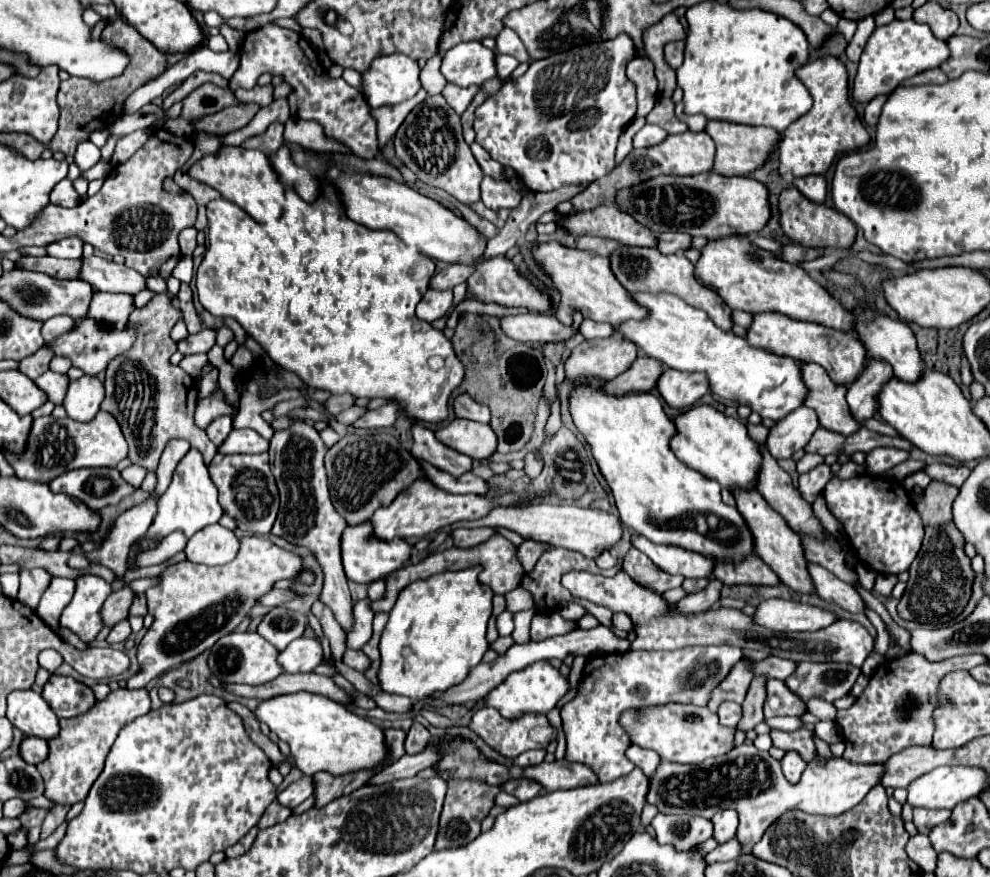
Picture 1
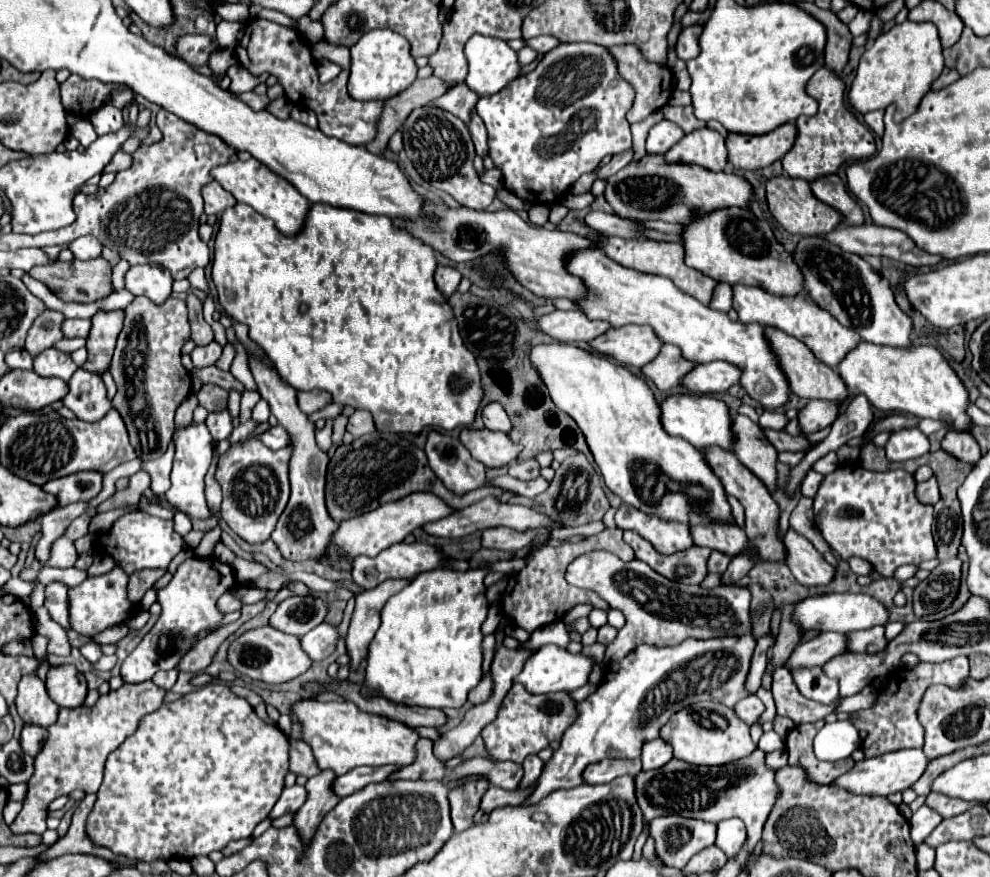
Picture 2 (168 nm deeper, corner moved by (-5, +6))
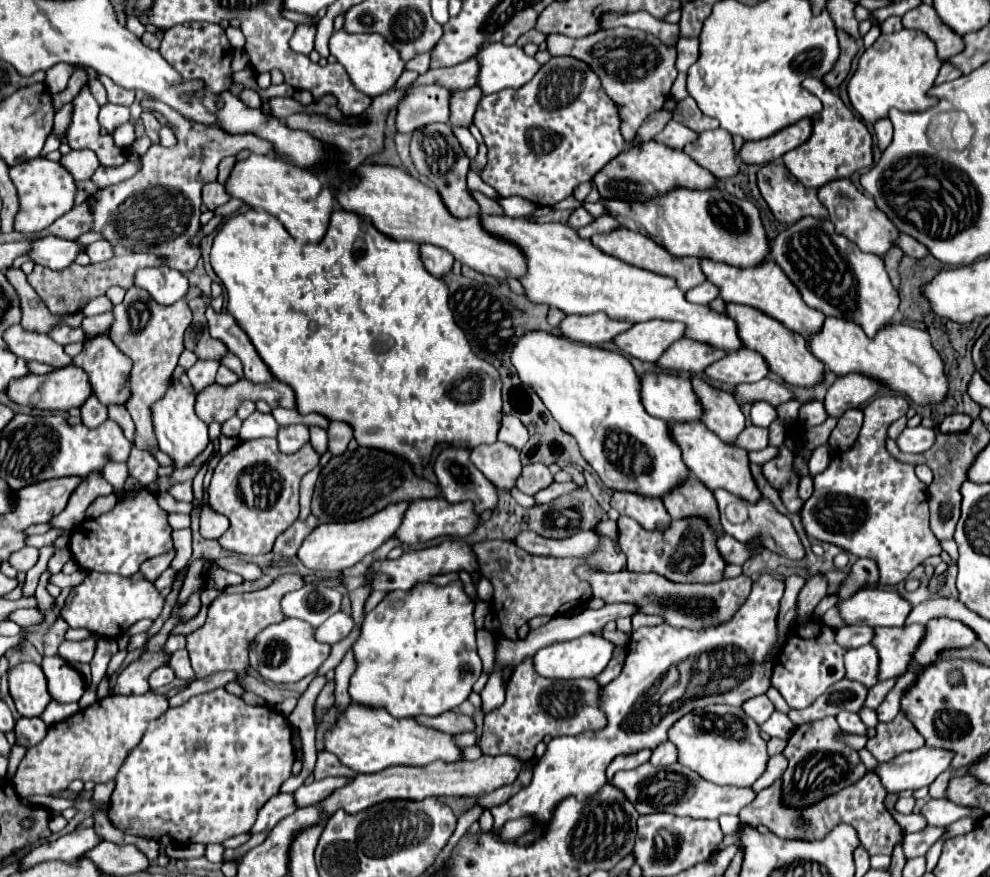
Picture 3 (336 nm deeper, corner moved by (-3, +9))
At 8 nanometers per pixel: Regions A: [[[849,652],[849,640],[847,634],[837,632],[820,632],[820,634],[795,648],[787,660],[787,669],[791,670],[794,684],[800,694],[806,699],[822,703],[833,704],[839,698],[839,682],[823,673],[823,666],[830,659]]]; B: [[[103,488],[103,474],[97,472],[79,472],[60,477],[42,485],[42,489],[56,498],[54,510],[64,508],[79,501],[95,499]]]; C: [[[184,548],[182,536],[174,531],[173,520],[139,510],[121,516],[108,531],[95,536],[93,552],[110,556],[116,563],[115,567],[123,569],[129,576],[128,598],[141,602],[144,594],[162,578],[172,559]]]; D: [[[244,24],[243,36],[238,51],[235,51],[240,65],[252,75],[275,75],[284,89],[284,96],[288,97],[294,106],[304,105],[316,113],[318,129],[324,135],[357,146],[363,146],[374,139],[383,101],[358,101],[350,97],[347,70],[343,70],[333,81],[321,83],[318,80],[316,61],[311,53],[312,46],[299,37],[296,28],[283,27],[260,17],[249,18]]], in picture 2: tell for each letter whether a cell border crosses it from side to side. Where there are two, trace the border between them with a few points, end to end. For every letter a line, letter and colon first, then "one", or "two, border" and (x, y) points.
A: two, border (822, 666), (797, 666), (791, 670)
B: one
C: two, border (165, 570), (159, 567), (139, 568), (129, 576)
D: one

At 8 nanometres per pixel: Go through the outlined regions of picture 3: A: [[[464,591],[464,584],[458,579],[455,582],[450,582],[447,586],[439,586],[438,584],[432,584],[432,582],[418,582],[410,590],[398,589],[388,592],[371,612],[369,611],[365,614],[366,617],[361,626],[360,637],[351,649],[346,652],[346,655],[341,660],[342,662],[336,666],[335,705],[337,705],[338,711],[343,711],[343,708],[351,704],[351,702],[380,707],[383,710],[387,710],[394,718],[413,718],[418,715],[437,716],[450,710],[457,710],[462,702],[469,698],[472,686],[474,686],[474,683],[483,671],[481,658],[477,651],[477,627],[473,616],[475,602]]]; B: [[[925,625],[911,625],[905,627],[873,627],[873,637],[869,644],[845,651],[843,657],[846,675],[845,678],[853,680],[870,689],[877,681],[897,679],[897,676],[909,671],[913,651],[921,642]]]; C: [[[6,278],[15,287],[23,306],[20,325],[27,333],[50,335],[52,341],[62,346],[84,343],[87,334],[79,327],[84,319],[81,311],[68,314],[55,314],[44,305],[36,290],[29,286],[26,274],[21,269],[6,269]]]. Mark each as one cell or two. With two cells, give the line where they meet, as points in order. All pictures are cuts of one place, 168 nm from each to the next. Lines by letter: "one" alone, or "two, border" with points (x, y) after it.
A: two, border (352, 649), (356, 666), (347, 689), (351, 701)
B: two, border (869, 644), (877, 653), (877, 680)
C: two, border (78, 327), (61, 324), (54, 328), (50, 334)

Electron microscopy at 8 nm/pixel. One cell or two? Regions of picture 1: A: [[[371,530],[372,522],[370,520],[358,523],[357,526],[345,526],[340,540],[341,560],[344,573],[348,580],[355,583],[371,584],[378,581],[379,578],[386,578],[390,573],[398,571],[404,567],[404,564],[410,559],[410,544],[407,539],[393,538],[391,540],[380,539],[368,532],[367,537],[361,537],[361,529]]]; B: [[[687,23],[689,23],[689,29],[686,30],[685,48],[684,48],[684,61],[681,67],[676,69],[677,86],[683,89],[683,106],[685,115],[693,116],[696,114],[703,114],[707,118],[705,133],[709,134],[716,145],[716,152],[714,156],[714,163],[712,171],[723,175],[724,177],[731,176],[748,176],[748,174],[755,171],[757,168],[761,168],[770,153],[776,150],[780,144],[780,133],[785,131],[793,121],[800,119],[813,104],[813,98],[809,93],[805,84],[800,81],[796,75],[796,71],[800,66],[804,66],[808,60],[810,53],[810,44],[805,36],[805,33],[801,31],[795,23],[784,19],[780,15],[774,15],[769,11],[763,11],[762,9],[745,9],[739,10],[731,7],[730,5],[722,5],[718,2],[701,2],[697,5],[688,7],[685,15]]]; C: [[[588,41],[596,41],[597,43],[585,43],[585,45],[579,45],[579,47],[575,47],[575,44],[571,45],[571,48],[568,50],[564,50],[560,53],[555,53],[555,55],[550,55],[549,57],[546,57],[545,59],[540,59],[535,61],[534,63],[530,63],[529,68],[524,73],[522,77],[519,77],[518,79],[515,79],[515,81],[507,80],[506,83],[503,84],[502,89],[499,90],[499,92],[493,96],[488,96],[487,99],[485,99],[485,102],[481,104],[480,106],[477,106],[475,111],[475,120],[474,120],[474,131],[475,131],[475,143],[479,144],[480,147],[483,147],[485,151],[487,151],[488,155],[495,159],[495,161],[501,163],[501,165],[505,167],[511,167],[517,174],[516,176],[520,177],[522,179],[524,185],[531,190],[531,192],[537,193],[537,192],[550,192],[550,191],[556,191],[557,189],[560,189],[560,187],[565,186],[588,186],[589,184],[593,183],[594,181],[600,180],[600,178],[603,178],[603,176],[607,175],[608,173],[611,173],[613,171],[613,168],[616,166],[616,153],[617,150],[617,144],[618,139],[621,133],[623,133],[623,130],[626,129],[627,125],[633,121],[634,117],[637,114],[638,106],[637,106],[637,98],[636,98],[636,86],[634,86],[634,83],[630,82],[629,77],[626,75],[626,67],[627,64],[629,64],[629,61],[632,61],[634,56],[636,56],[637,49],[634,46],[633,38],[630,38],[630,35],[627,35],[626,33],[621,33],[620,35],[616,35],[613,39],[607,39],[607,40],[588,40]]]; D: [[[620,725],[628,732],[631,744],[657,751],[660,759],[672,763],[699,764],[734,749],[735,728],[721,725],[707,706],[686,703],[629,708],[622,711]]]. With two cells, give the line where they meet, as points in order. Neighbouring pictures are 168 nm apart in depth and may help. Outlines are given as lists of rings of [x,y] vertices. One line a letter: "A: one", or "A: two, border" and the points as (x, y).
A: one
B: two, border (707, 120), (717, 119), (740, 122), (746, 125), (765, 125), (771, 127), (779, 134)
C: one
D: one

